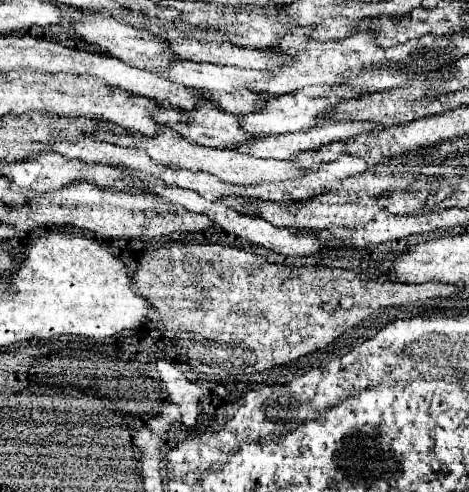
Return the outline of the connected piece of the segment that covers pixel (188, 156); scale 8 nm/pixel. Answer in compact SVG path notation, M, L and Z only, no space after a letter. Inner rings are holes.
M167 126L157 129L156 139L144 139L142 149L150 153L158 163L170 165L170 167L182 167L192 173L210 173L216 175L222 181L236 183L236 185L252 185L252 183L262 183L262 181L282 181L282 179L296 179L304 175L302 169L298 169L292 161L274 161L274 159L254 159L248 157L240 151L234 149L214 149L214 147L204 147L200 143L192 143L178 133L174 133Z

